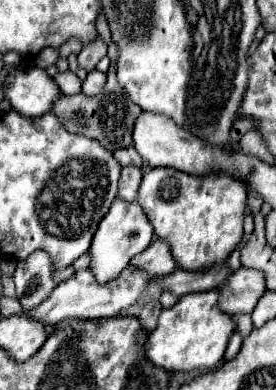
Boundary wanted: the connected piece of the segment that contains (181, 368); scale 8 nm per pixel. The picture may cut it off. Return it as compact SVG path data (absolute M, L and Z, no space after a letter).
M215 290L185 294L177 300L175 306L161 310L157 328L149 332L149 338L145 342L145 354L155 366L167 372L209 372L221 364L233 330L233 318L225 316L221 308L217 308Z

